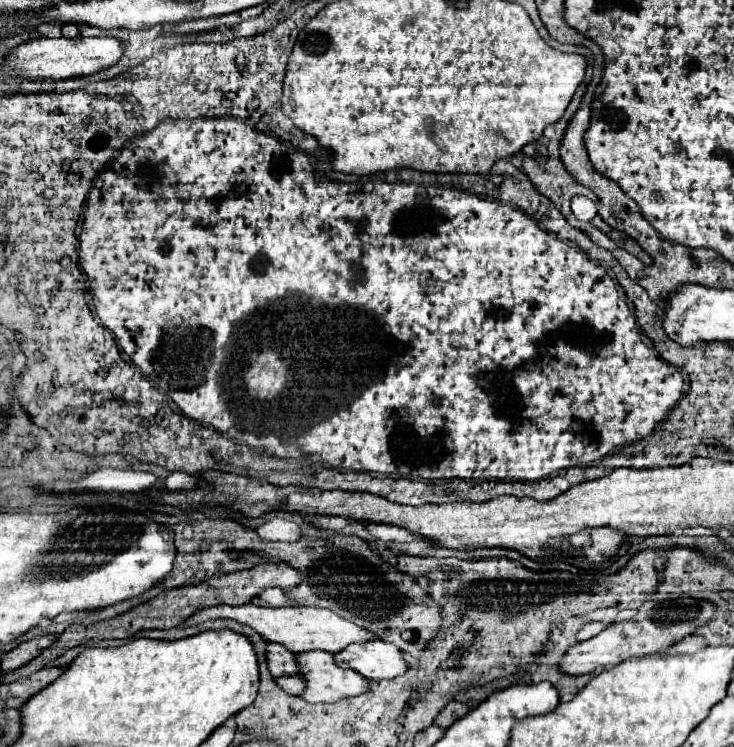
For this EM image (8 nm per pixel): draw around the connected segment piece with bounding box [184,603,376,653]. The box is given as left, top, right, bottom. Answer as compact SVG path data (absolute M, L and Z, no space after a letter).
M246 603L246 605L238 605L238 607L218 605L218 607L198 611L184 625L194 625L194 623L200 623L200 621L218 619L218 617L236 619L240 623L246 623L256 633L260 633L266 641L280 643L294 653L314 651L314 649L328 651L328 653L340 653L342 649L346 649L352 643L364 643L366 645L372 639L376 639L374 633L370 633L368 629L362 629L362 627L354 625L352 621L346 621L338 613L334 613L330 609L320 609L320 607L262 607L262 605L254 605L254 603Z

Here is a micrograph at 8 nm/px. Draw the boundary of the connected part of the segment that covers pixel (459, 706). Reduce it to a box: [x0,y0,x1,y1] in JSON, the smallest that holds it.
[436,701,470,729]

